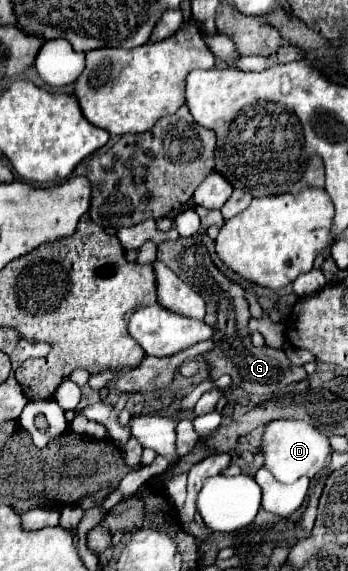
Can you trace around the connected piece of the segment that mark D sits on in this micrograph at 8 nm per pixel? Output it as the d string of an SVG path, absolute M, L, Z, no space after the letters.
M274 420L266 426L266 432L262 436L260 444L262 452L266 454L264 466L280 480L280 482L294 482L300 476L314 478L322 472L326 466L326 460L332 452L332 446L328 438L318 432L312 424L306 424L304 420Z

